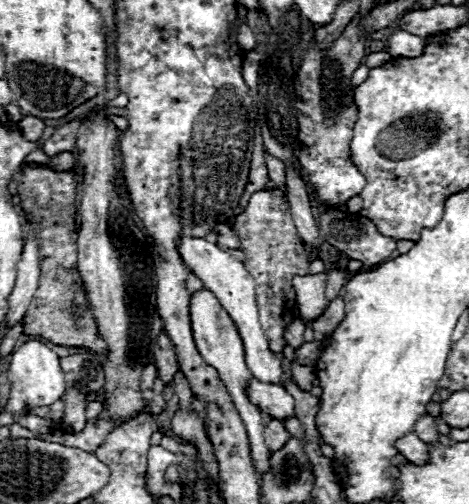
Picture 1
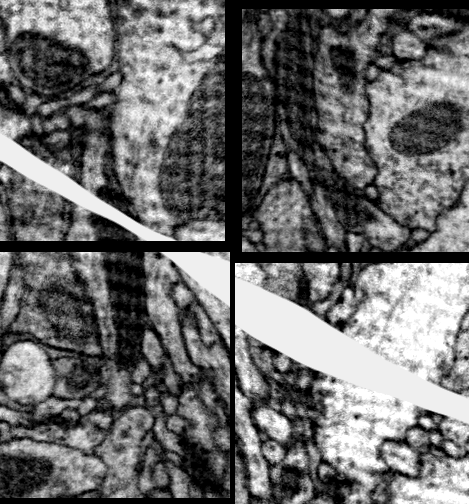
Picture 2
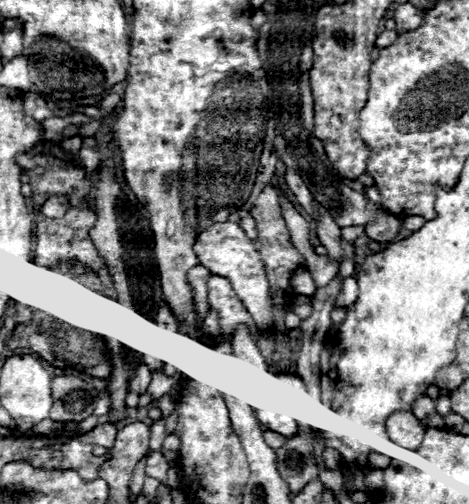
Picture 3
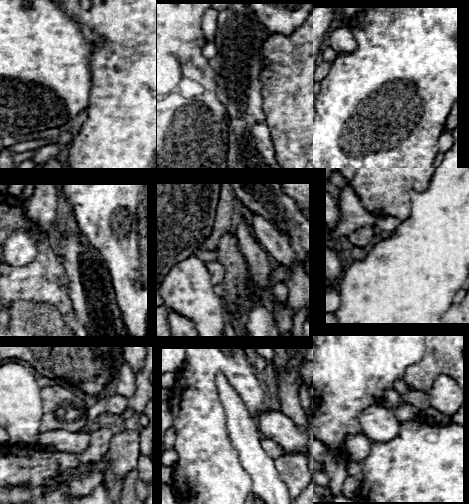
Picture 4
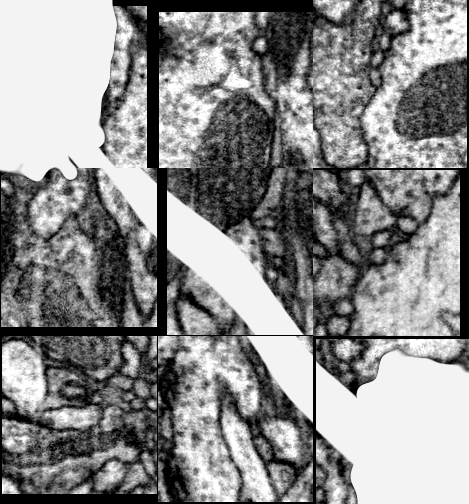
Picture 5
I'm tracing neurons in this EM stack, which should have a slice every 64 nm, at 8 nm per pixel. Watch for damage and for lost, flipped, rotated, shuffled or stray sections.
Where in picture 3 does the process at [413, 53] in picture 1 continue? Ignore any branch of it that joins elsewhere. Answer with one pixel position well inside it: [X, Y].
[408, 17]

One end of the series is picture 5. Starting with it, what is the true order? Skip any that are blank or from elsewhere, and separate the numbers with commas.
5, 4, 3, 2, 1

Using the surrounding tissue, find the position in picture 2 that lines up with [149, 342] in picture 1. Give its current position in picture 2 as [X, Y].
[140, 343]

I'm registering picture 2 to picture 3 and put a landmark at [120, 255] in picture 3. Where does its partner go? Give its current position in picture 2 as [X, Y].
[104, 268]

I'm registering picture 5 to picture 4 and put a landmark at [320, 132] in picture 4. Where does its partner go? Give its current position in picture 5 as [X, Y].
[374, 114]

